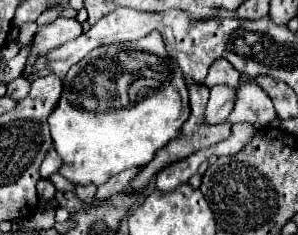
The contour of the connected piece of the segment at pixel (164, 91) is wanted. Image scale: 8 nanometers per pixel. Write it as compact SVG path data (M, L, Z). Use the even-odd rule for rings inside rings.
M148 33L144 45L132 41L98 47L68 71L60 103L48 119L54 149L64 161L58 173L76 185L102 185L120 171L144 167L158 149L180 137L188 117L184 73L166 53L160 33Z

